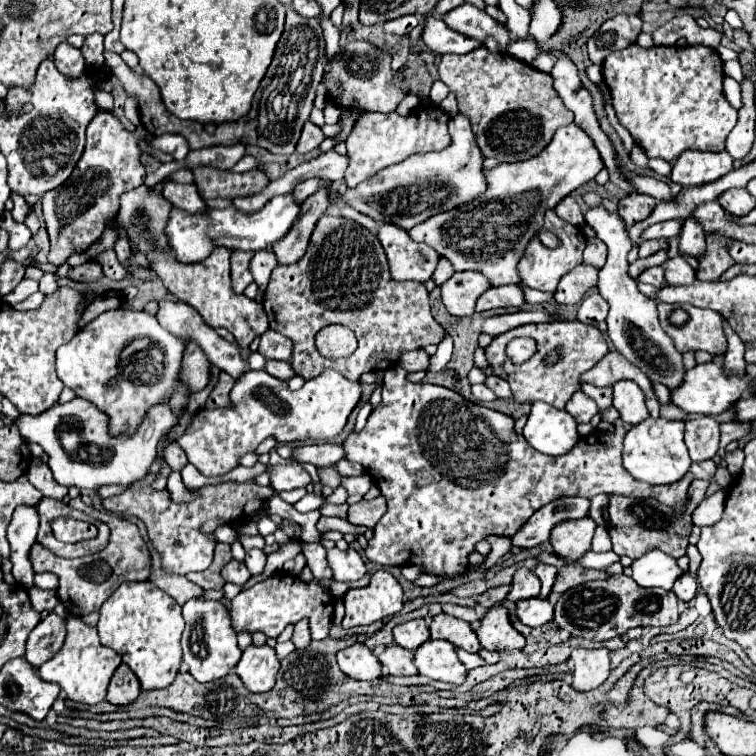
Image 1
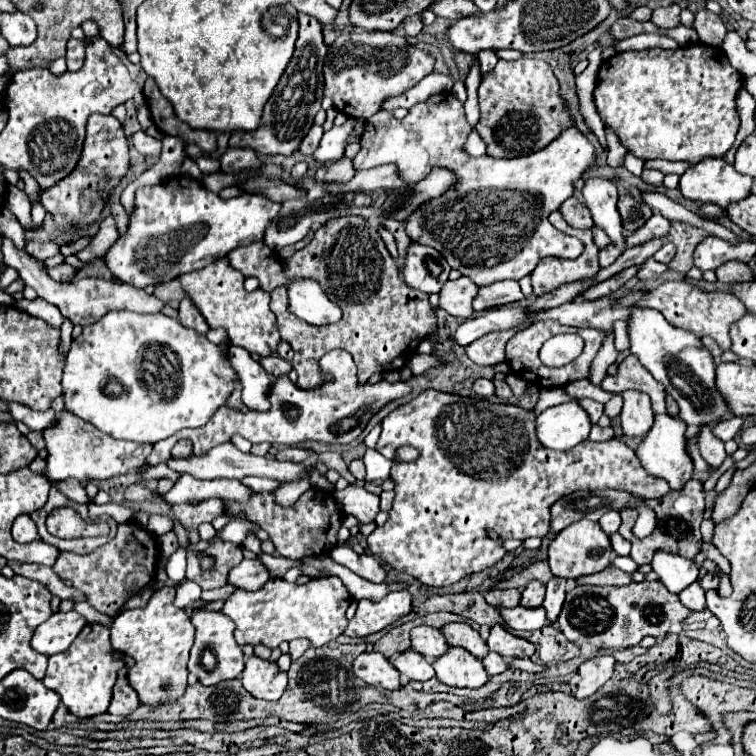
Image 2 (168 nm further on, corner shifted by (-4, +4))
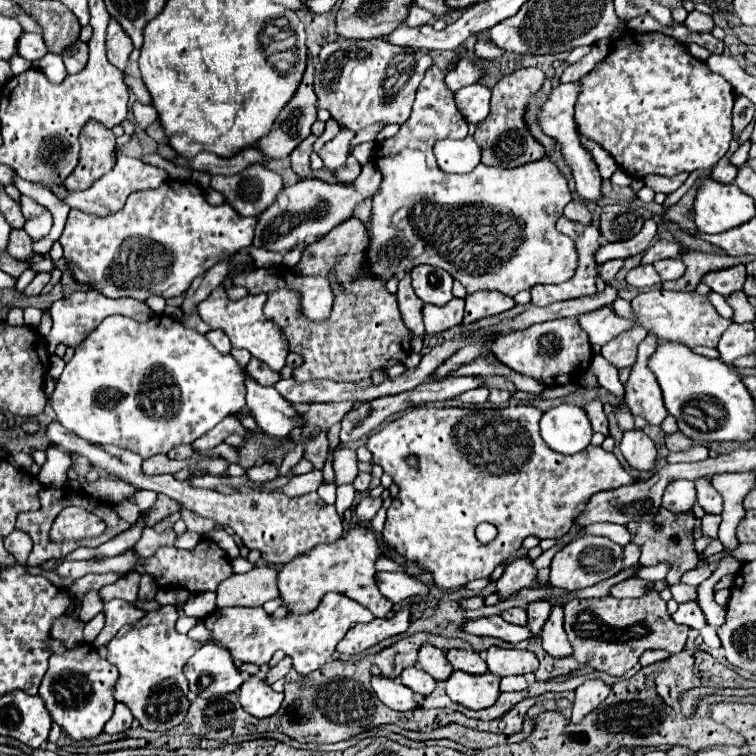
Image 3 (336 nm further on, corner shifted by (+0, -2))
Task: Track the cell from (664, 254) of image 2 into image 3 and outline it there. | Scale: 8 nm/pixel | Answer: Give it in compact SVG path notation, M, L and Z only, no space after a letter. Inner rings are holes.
M680 258L658 260L658 262L654 262L654 268L656 268L656 272L660 274L662 280L676 280L676 278L680 278L680 276L684 274L684 270L686 270L686 266L682 264Z

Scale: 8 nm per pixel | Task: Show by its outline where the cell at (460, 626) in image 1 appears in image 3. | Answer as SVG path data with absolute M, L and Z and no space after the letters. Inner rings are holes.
M452 648L452 650L446 652L446 658L450 660L450 664L452 664L456 670L464 670L464 672L470 672L470 674L484 674L484 672L488 670L484 658L482 658L480 652L476 652L476 650Z

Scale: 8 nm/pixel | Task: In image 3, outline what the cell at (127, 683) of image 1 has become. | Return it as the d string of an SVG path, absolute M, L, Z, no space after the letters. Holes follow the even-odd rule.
M116 702L116 708L114 708L114 714L112 714L112 720L110 720L110 722L106 722L104 732L108 732L108 734L124 732L124 730L128 730L128 728L130 728L132 720L134 720L134 716L132 716L132 712L126 708L126 704Z

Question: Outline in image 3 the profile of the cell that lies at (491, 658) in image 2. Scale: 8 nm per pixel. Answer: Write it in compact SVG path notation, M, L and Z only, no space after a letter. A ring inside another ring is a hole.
M504 676L500 680L500 688L504 692L510 692L510 690L524 690L528 686L528 680L526 676Z

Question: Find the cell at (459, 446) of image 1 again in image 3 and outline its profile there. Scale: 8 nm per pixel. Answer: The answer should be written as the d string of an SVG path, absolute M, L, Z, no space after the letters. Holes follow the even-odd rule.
M528 404L508 406L502 410L418 406L372 434L366 446L372 452L374 464L380 464L400 488L398 496L392 498L382 530L382 542L386 548L430 572L438 588L460 588L472 580L490 576L494 568L506 562L520 548L526 536L562 538L592 494L636 483L620 466L616 456L606 452L602 446L590 444L574 456L550 450L538 432L540 416L542 412ZM410 454L418 456L416 468L404 462ZM480 522L490 522L498 528L498 536L486 546L482 546L474 536Z

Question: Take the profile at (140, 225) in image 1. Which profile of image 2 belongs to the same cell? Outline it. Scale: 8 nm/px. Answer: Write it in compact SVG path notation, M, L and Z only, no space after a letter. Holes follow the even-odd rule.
M222 258L218 262L212 262L210 266L184 274L180 278L182 288L186 294L192 298L192 302L198 306L210 328L226 328L230 342L248 350L250 354L256 352L258 356L270 356L276 352L278 342L280 342L280 332L276 328L276 318L274 312L270 310L270 292L264 290L254 290L246 292L244 290L244 276L236 272L232 266L228 266L228 260Z

